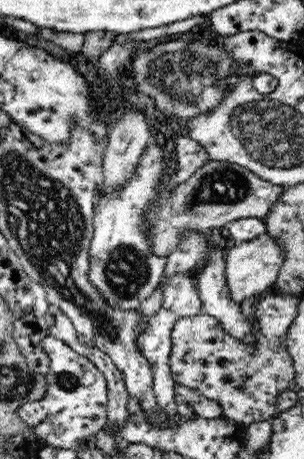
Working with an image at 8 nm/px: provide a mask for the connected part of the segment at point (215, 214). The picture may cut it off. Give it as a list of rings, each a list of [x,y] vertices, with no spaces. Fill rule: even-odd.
[[[210,159],[204,166],[198,168],[185,183],[179,184],[175,190],[169,191],[169,196],[165,196],[161,203],[149,212],[149,221],[152,222],[152,242],[153,253],[159,257],[169,257],[173,250],[178,248],[181,236],[185,232],[199,231],[209,233],[213,228],[220,228],[241,218],[253,218],[265,220],[277,200],[280,200],[281,194],[287,187],[275,185],[267,180],[261,179],[256,173],[248,168],[243,168],[239,164],[233,164],[227,161],[218,161]]]

